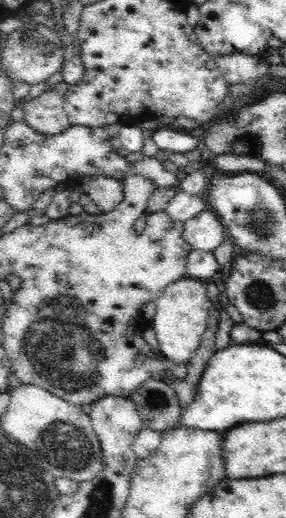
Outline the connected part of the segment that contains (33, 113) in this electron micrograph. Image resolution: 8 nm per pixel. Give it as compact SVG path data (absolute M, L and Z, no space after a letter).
M44 91L23 106L23 121L33 131L54 136L73 124L63 109L63 96L56 91Z

